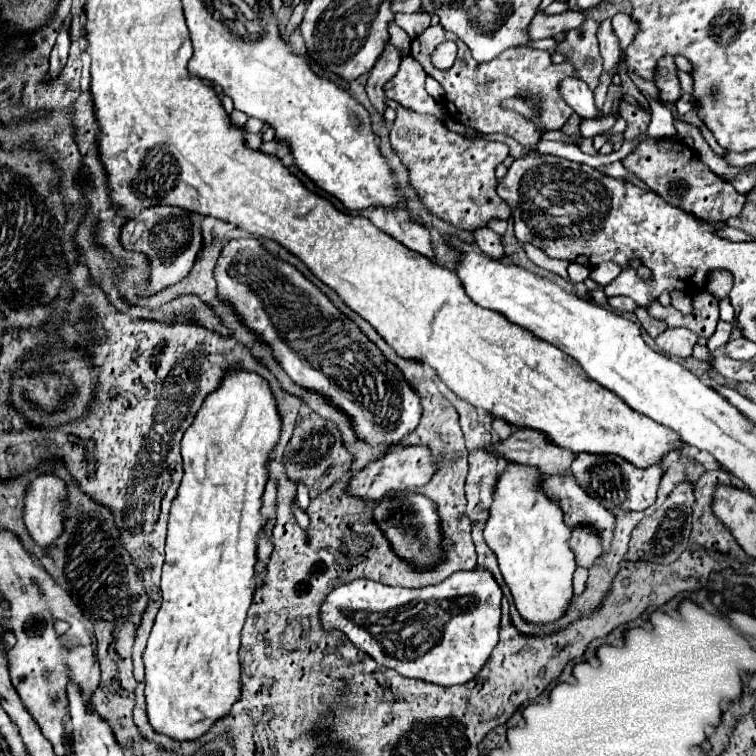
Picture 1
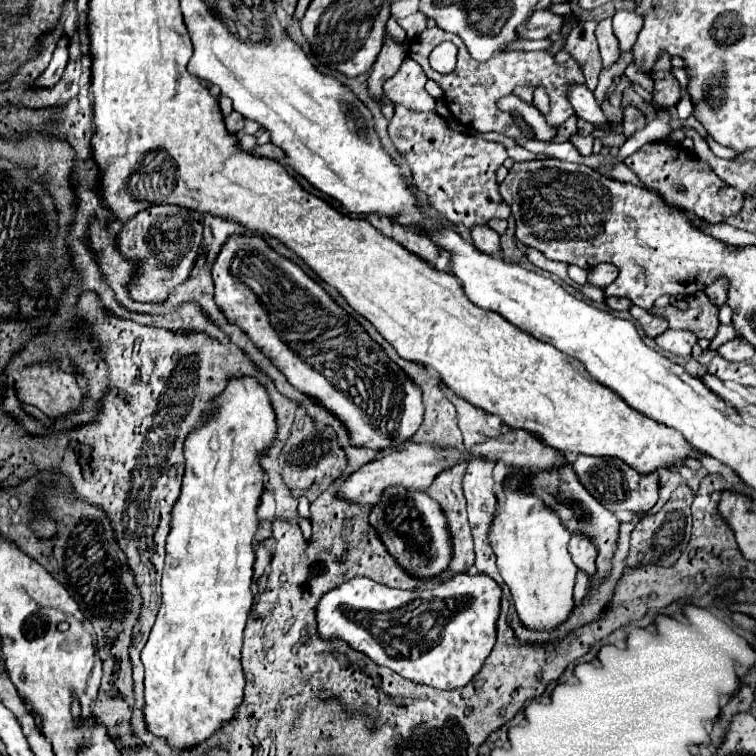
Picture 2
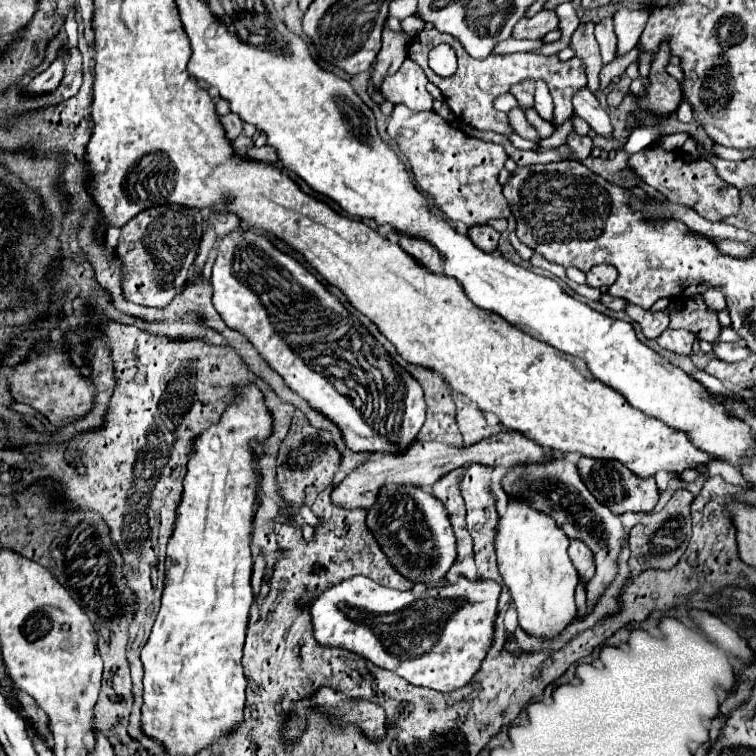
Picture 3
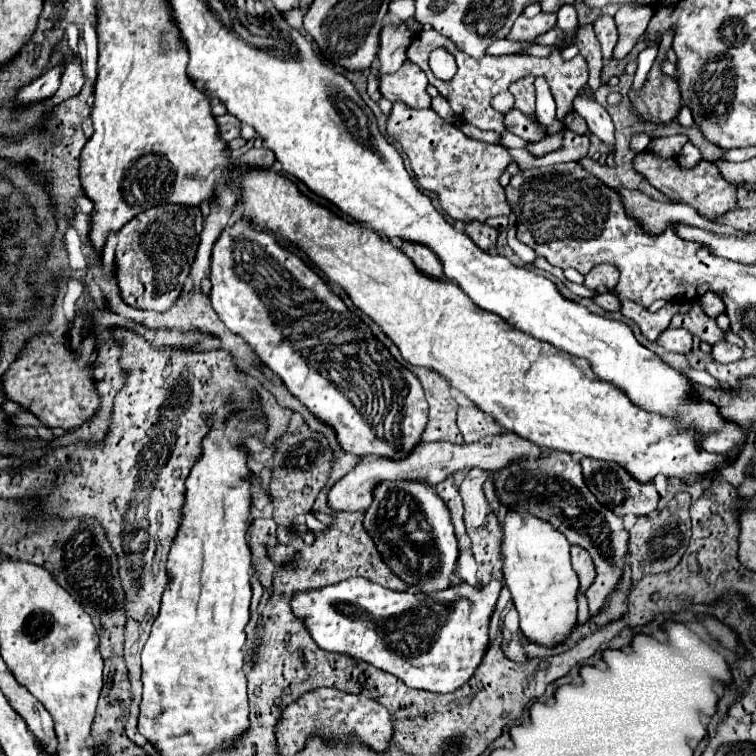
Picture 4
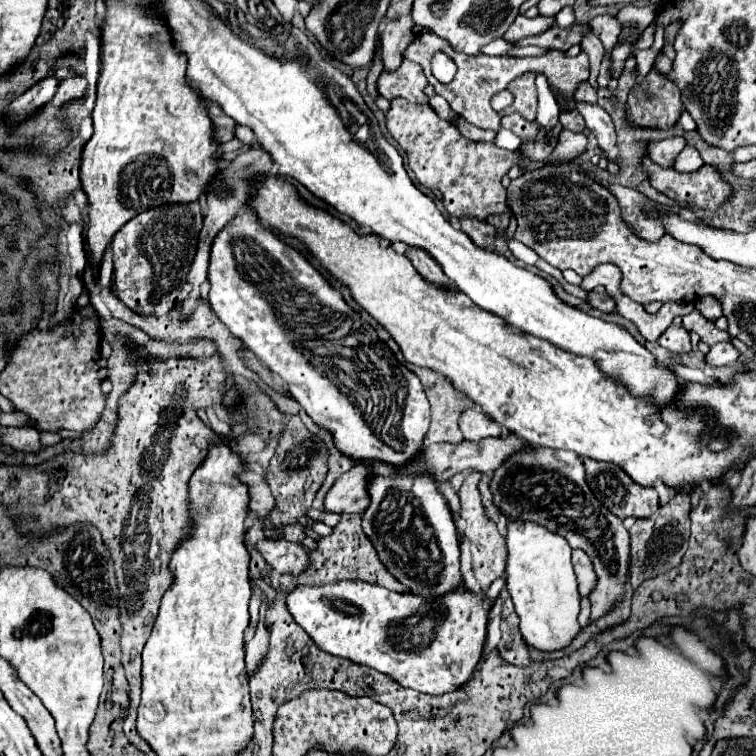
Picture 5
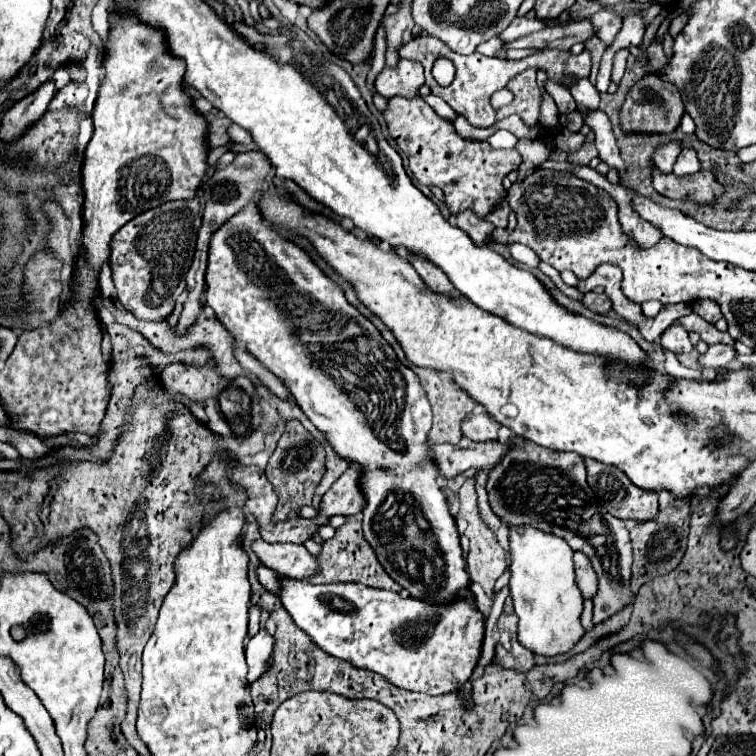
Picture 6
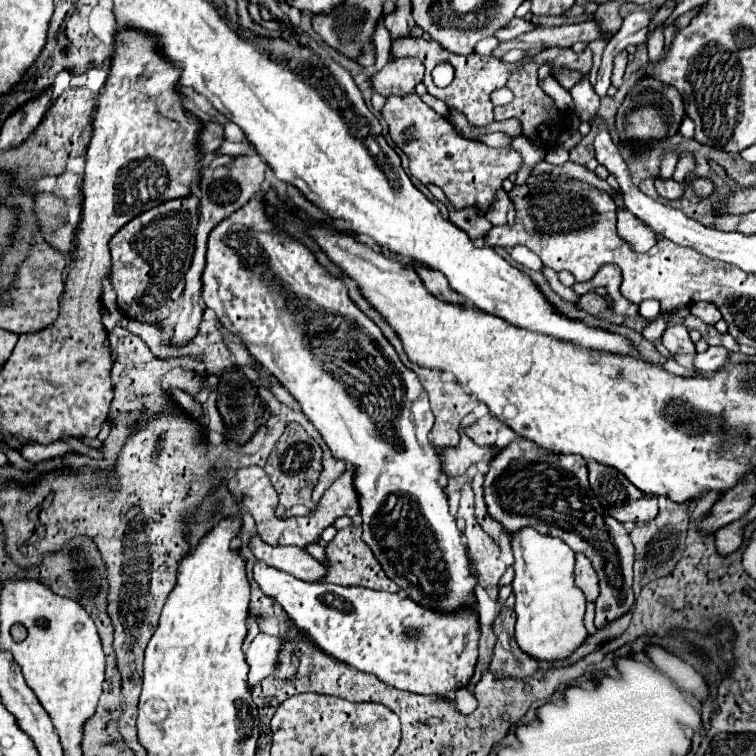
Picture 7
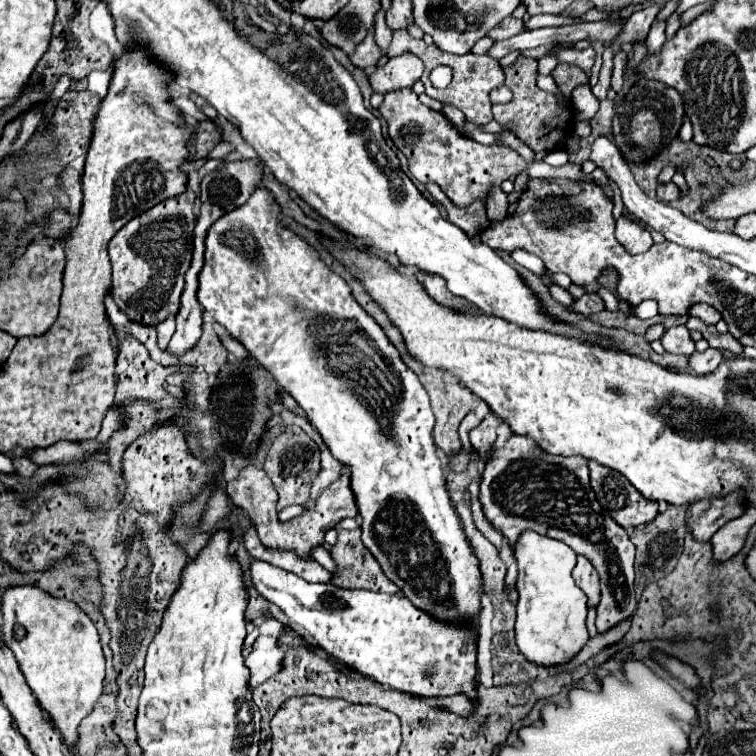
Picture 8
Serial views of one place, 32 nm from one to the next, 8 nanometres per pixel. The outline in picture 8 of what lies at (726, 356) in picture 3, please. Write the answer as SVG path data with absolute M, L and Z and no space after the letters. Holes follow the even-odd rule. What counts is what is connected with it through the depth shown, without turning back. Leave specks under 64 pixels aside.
M708 348L706 352L694 352L688 358L688 372L690 374L708 374L722 362L722 352L716 348Z

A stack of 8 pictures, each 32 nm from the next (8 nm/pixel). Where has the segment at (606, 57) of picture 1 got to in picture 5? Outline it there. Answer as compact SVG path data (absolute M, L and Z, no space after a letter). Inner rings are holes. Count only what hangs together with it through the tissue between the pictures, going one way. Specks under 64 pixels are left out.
M598 14L594 16L594 20L590 20L590 26L592 26L592 32L602 40L606 52L614 48L616 40L618 40L618 34L620 34L620 22L616 20L616 16L610 16L610 14Z

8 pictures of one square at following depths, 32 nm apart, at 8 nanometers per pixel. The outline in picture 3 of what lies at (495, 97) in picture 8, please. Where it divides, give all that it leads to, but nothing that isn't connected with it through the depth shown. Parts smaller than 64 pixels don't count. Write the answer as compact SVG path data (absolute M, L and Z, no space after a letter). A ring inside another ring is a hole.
M510 92L500 94L500 96L494 100L494 108L500 110L500 112L510 112L514 106L516 106L516 98L514 98Z

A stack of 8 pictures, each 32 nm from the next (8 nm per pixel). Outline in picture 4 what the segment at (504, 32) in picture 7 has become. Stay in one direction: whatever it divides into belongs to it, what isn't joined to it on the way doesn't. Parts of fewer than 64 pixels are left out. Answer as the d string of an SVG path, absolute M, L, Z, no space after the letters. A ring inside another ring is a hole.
M538 14L534 18L526 18L526 16L520 16L512 30L508 32L508 40L532 40L548 30L552 30L556 26L556 16L554 14Z

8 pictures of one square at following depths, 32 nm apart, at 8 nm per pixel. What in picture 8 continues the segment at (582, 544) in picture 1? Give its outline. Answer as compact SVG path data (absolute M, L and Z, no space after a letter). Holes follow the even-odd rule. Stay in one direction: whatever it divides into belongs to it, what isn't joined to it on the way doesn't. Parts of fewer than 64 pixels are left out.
M578 556L578 564L574 568L574 580L588 596L588 606L596 608L600 602L600 580L598 580L598 572L584 556Z

